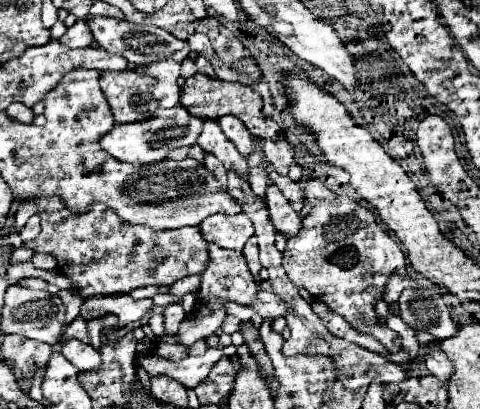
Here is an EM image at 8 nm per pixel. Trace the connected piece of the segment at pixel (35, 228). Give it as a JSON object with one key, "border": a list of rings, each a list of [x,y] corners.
{"border":[[[30,217],[28,223],[24,225],[24,229],[20,231],[20,237],[24,241],[32,241],[38,233],[40,233],[40,217]]]}

